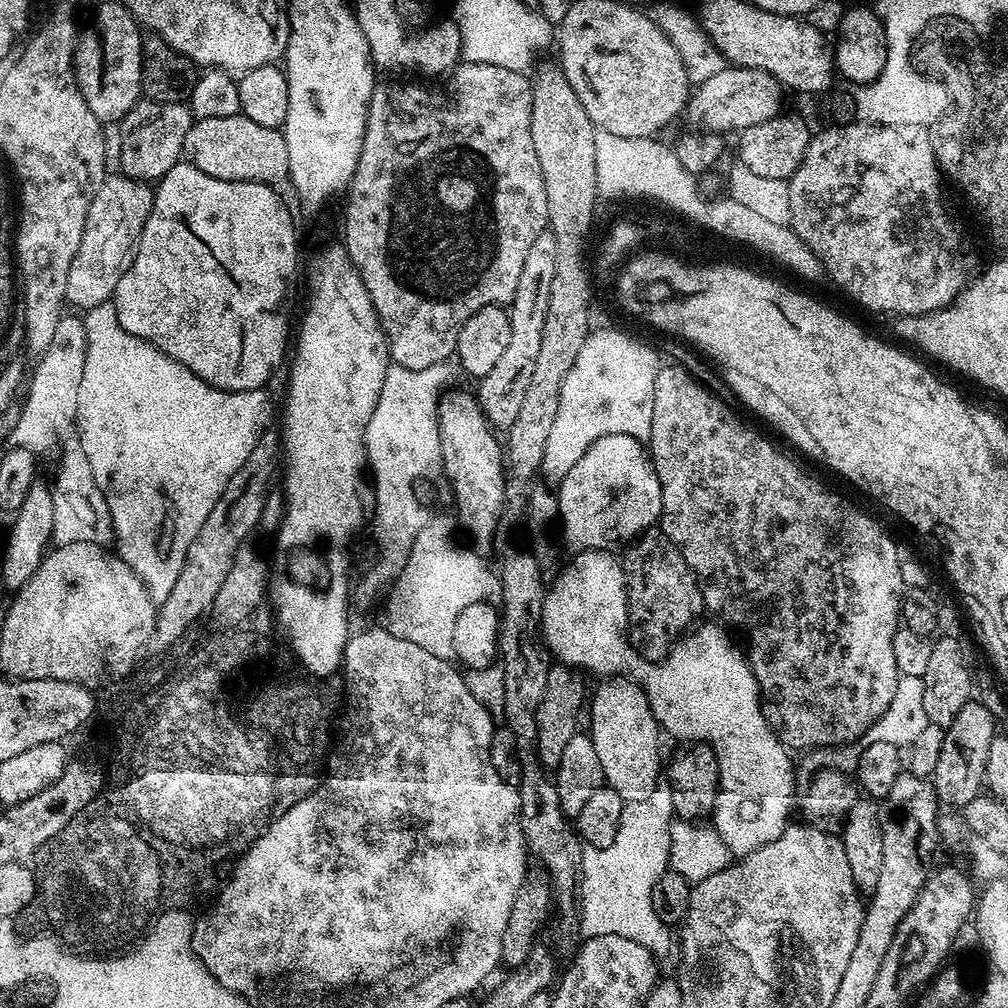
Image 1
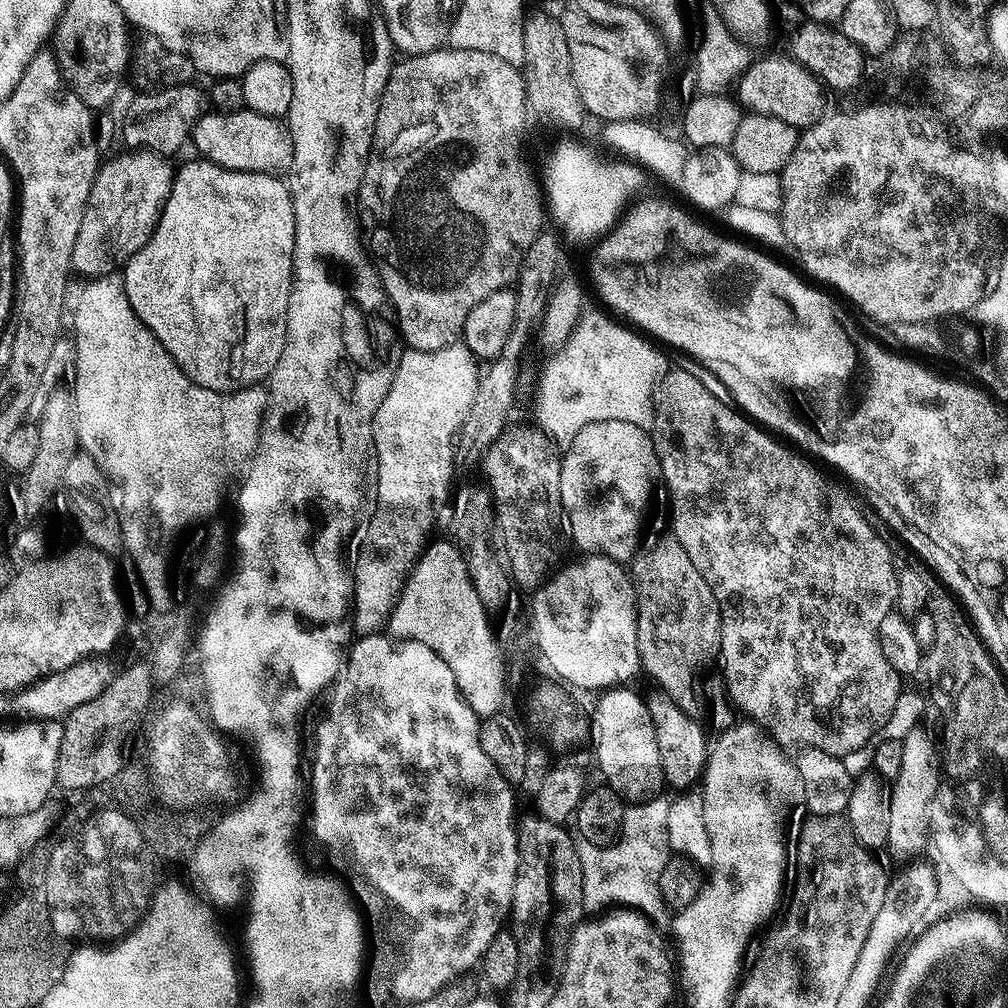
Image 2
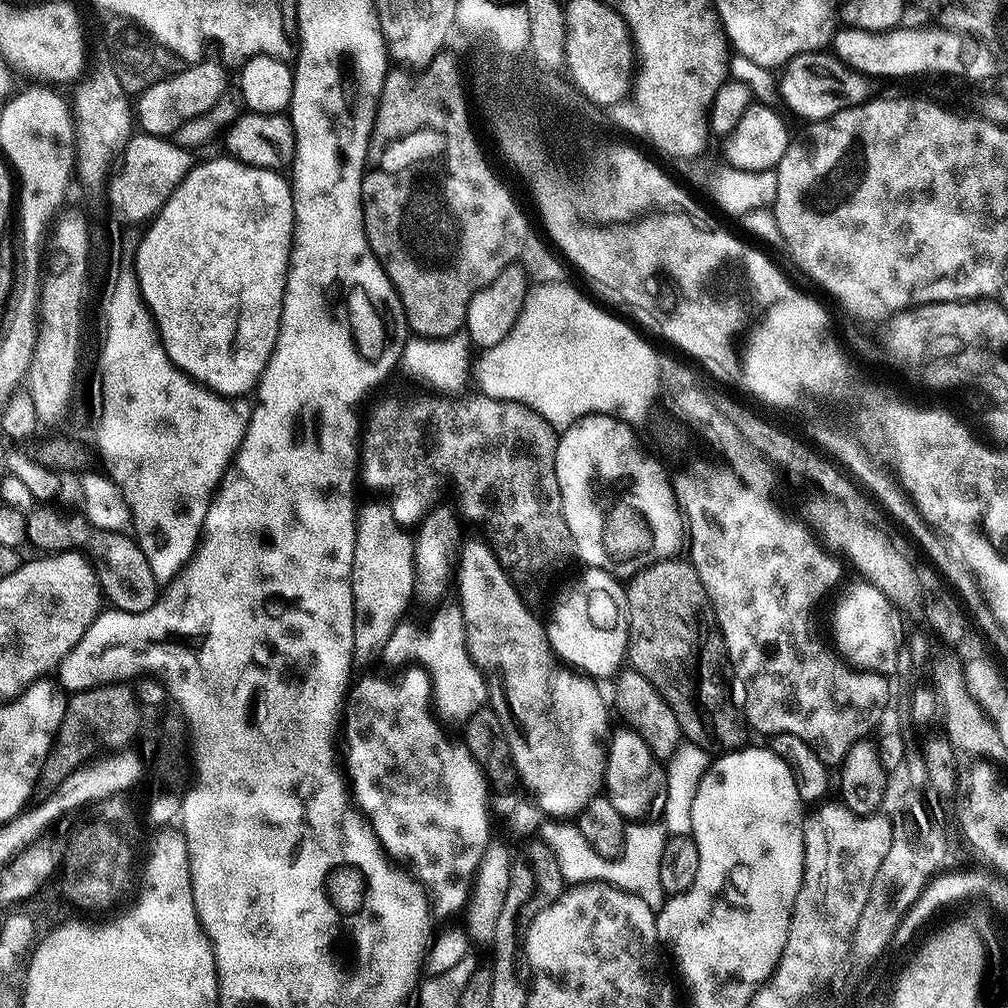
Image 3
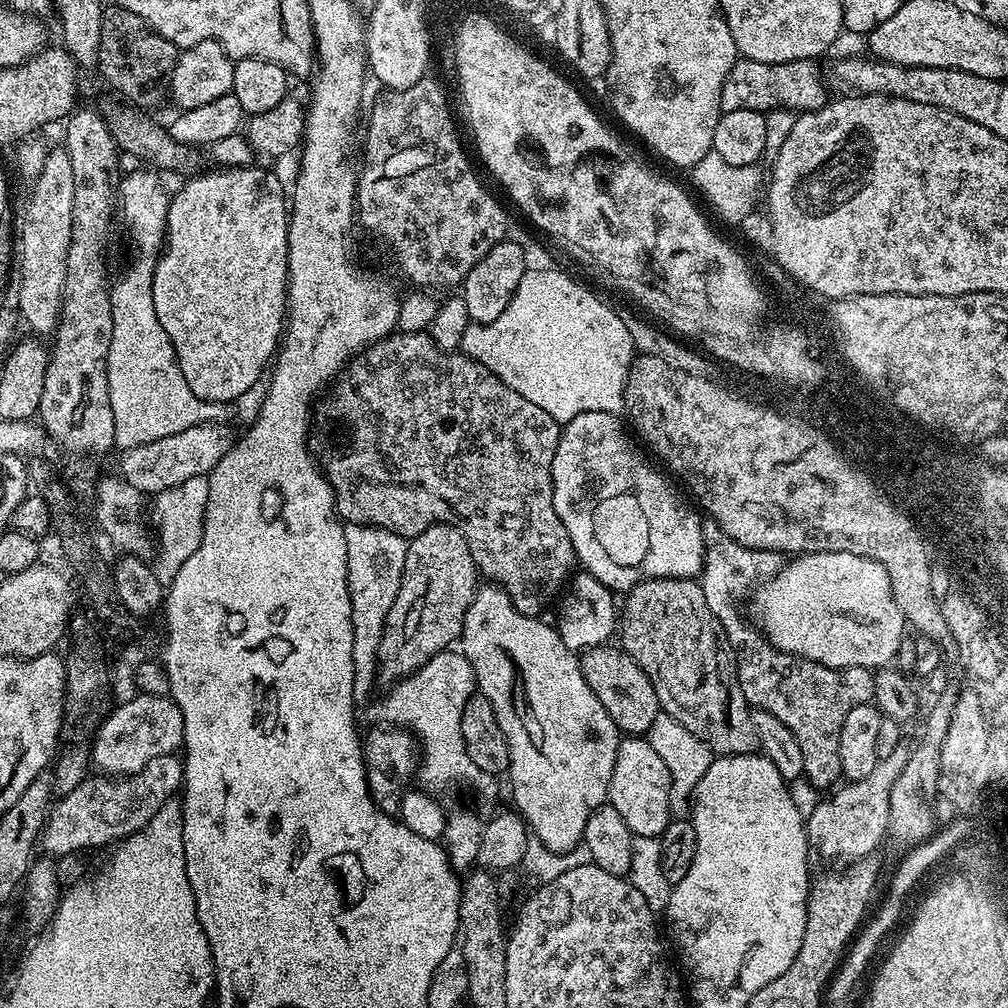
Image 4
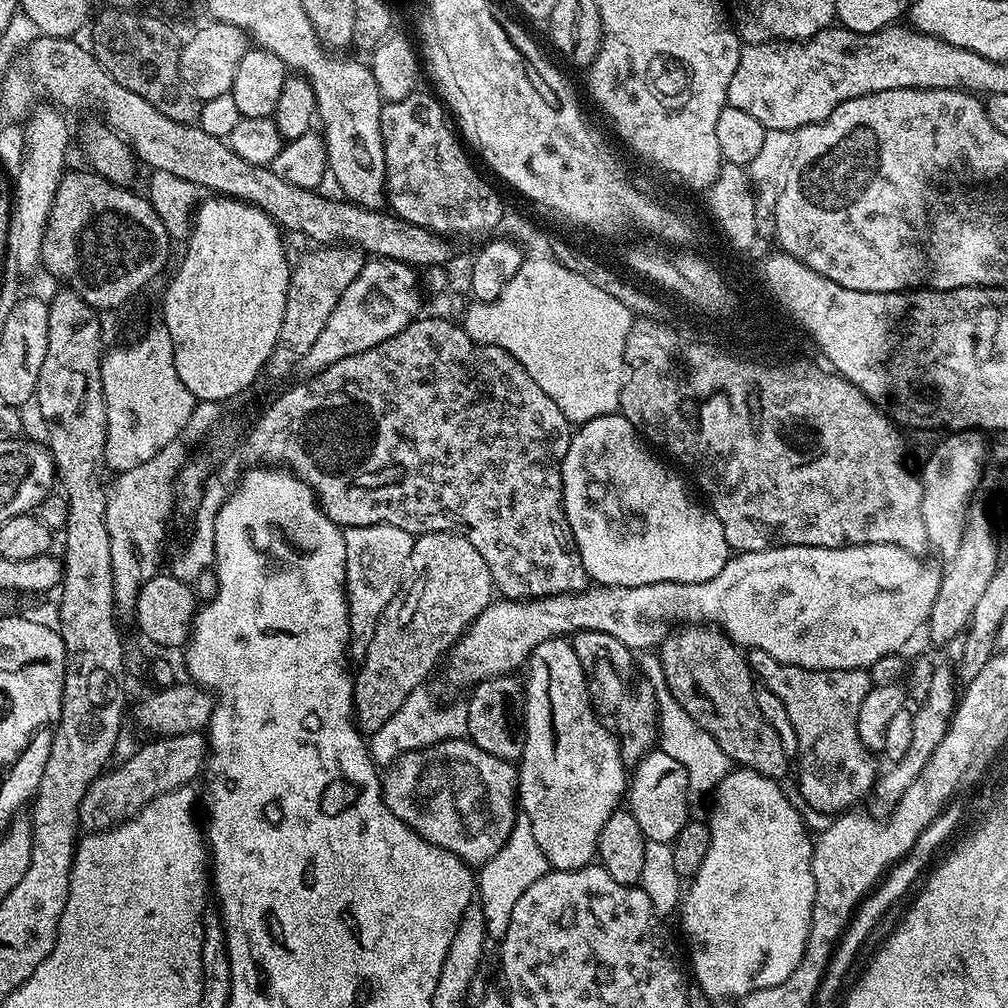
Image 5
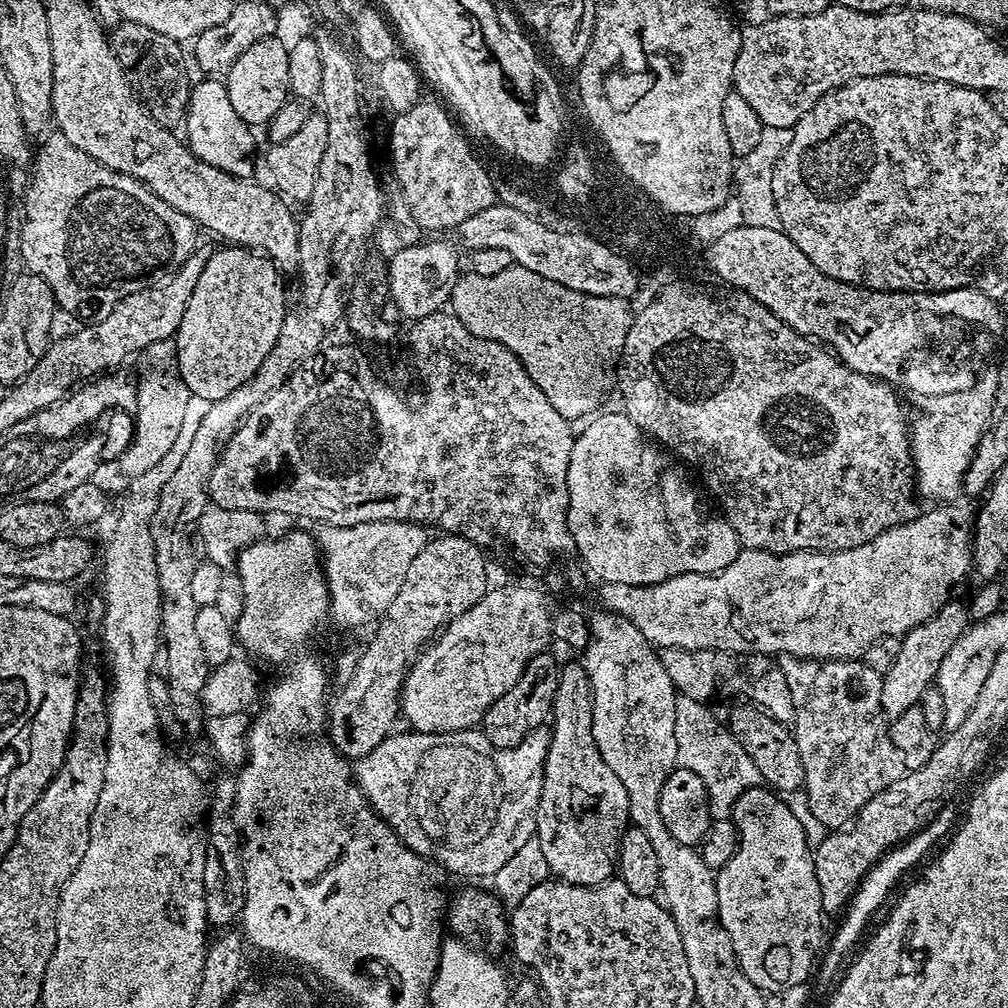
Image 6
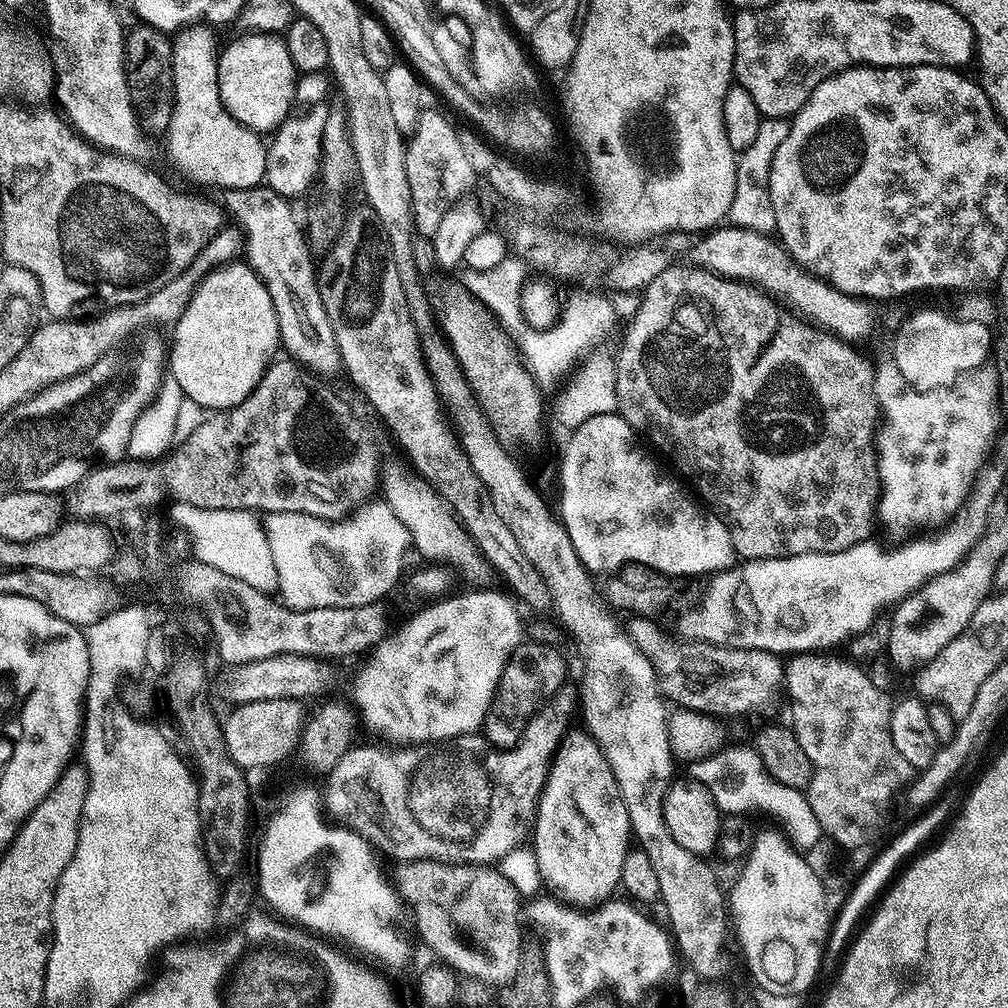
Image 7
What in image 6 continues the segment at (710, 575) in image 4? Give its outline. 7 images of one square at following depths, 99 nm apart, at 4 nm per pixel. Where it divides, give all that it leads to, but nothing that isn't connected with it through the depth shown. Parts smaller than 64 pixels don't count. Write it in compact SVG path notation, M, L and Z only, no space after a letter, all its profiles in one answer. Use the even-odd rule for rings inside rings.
M790 656L783 665L794 702L790 727L802 758L802 791L814 817L828 830L844 828L864 803L906 772L898 750L890 742L886 717L880 709L881 673L864 662L860 658L801 660Z

